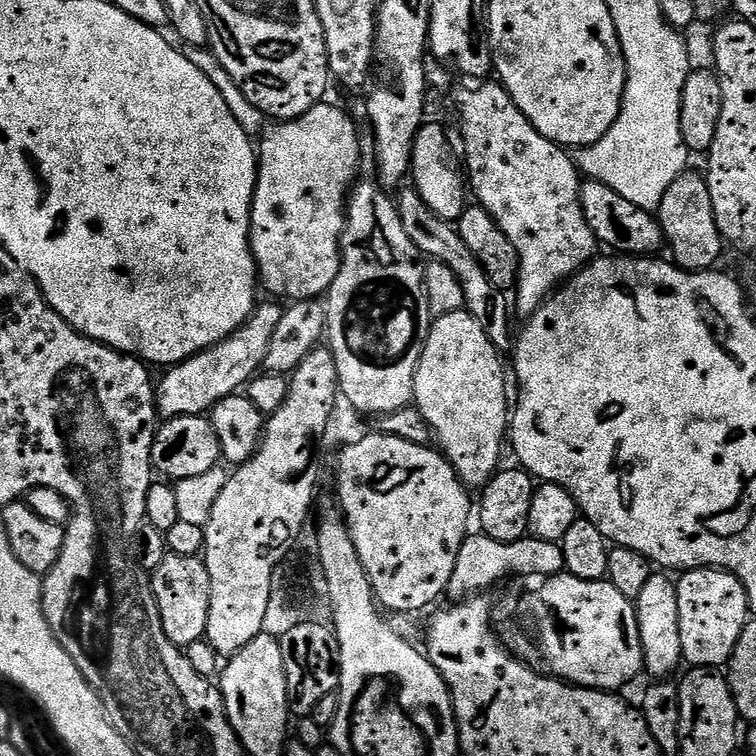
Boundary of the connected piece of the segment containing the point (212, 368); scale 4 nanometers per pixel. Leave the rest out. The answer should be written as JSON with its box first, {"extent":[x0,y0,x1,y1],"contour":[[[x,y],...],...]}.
{"extent":[155,303,283,418],"contour":[[[261,303],[247,324],[233,332],[227,340],[199,352],[189,360],[171,365],[165,371],[168,373],[161,380],[159,377],[155,385],[157,413],[164,418],[202,416],[211,413],[219,400],[237,395],[263,369],[266,350],[270,350],[270,338],[274,338],[274,330],[278,330],[283,313],[281,305]]]}

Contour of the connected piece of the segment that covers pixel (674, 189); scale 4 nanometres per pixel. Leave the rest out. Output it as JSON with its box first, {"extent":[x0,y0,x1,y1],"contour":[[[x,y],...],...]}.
{"extent":[658,170,726,272],"contour":[[[685,170],[677,180],[670,182],[670,190],[666,190],[658,209],[658,219],[667,251],[672,251],[671,259],[676,267],[685,272],[706,272],[717,267],[716,259],[726,248],[726,241],[714,218],[714,202],[710,198],[707,179],[692,171]]]}

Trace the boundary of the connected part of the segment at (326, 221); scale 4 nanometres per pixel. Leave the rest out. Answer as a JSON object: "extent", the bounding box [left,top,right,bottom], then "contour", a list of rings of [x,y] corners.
{"extent":[250,102,360,302],"contour":[[[321,102],[316,104],[310,111],[306,114],[302,114],[296,120],[286,120],[280,123],[277,123],[276,128],[269,127],[267,131],[263,133],[262,139],[264,141],[259,141],[258,144],[258,171],[256,173],[256,193],[254,194],[254,198],[252,199],[252,235],[250,237],[252,242],[252,254],[256,257],[256,267],[258,269],[259,279],[262,281],[263,287],[264,284],[269,288],[270,291],[273,292],[276,296],[285,296],[285,301],[295,302],[297,300],[314,300],[320,297],[323,297],[325,293],[327,293],[329,286],[334,282],[334,278],[338,274],[338,270],[340,269],[340,239],[342,238],[342,234],[344,233],[344,222],[346,219],[346,209],[348,207],[348,202],[350,199],[350,193],[357,183],[358,177],[356,177],[356,171],[360,168],[360,136],[356,133],[356,124],[351,120],[350,117],[347,116],[346,113],[343,112],[340,108],[335,108],[334,105],[328,104],[329,102]]]}

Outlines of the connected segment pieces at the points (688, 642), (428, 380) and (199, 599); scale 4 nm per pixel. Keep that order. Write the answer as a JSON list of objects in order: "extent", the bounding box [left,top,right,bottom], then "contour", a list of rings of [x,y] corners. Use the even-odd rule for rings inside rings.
[{"extent":[676,568,748,669],"contour":[[[694,568],[676,580],[678,630],[682,634],[683,663],[692,668],[723,669],[738,646],[738,634],[748,625],[748,595],[734,574],[721,568]]]},{"extent":[414,312,510,490],"contour":[[[467,312],[437,316],[424,343],[414,378],[414,407],[420,411],[429,429],[440,439],[439,451],[447,456],[465,485],[472,490],[483,489],[490,477],[501,467],[500,447],[505,447],[506,433],[510,428],[510,400],[508,384],[504,381],[504,364],[501,353],[486,338],[486,330]]]},{"extent":[150,554,210,648],"contour":[[[165,554],[162,562],[150,574],[152,593],[160,607],[162,626],[179,648],[205,639],[210,614],[210,570],[206,570],[200,556],[173,556]]]}]

